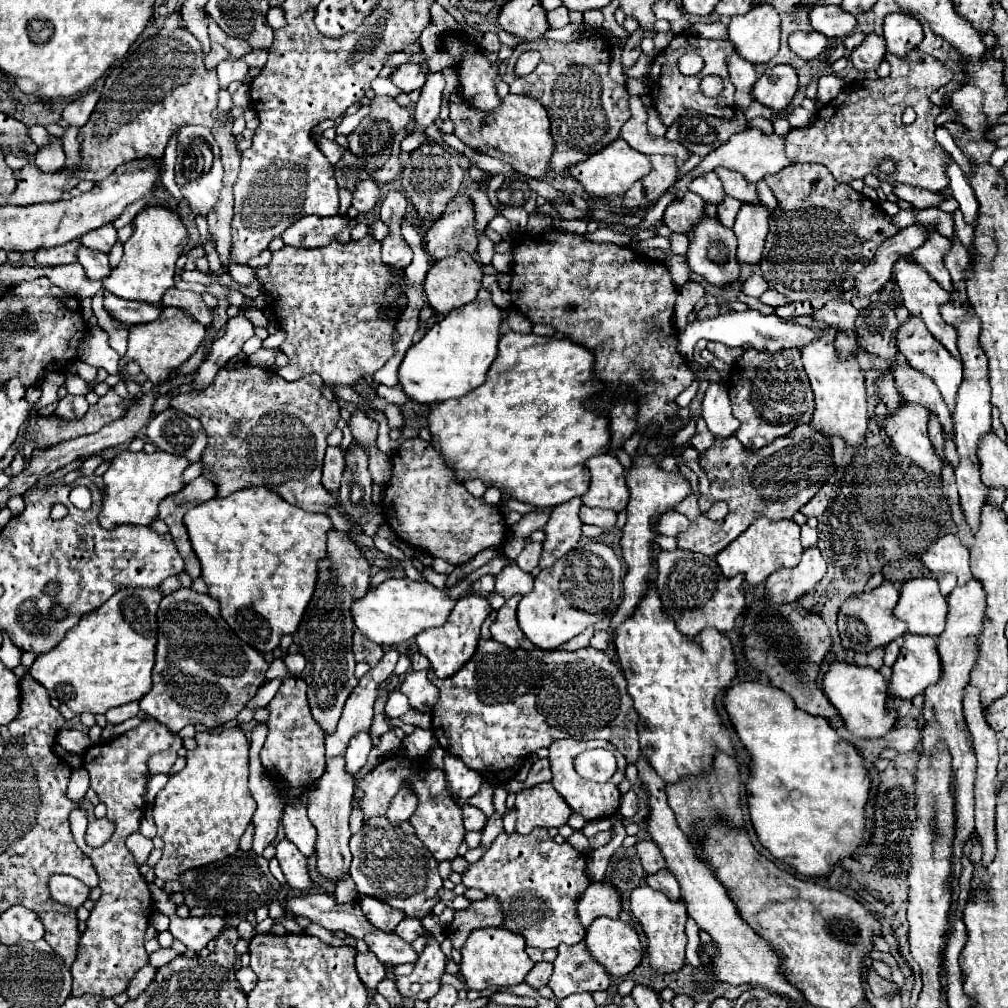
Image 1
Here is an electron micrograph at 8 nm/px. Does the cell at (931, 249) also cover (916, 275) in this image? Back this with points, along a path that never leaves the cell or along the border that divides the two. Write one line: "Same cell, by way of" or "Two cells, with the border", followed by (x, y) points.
Two cells, with the border (911, 259), (921, 265), (945, 291), (951, 292)

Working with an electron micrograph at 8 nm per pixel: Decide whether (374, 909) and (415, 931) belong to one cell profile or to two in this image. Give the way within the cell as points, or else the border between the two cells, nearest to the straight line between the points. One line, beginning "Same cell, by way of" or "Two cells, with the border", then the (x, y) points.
Two cells, with the border (394, 932), (396, 926), (406, 916)

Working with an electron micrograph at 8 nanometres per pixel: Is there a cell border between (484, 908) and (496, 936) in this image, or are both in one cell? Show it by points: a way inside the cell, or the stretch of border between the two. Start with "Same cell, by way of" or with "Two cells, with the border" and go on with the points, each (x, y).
Two cells, with the border (461, 950), (463, 948), (463, 945), (465, 945), (465, 943), (467, 942), (469, 935), (475, 929), (504, 926)

